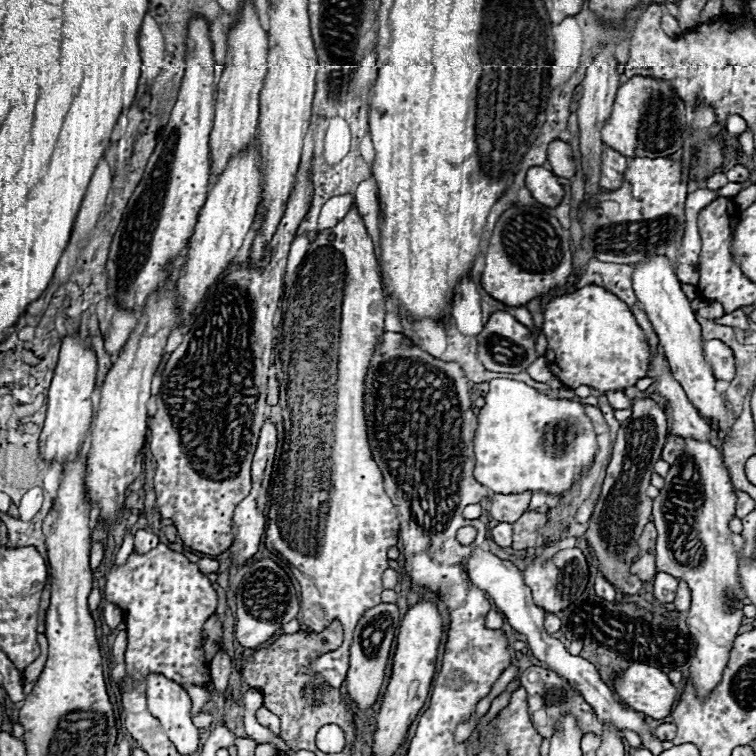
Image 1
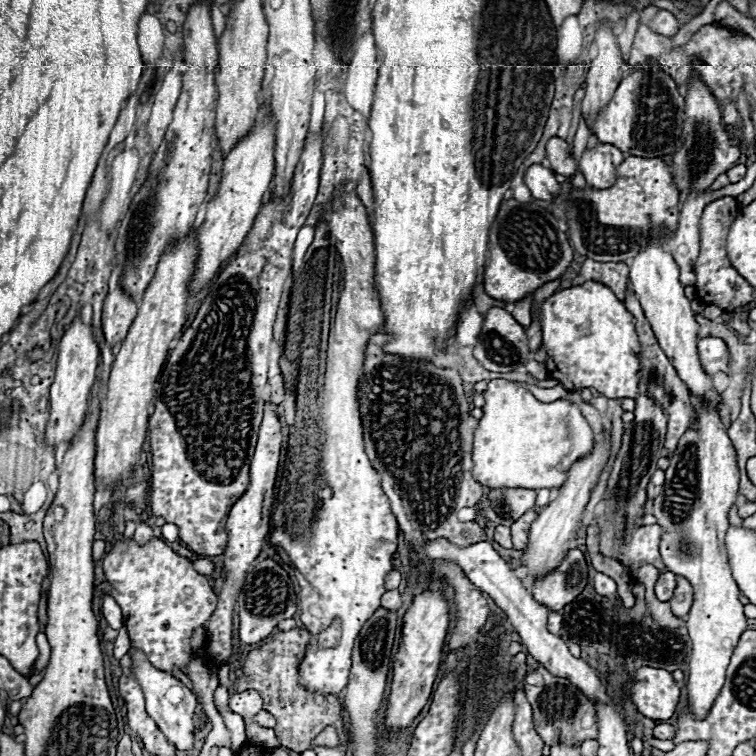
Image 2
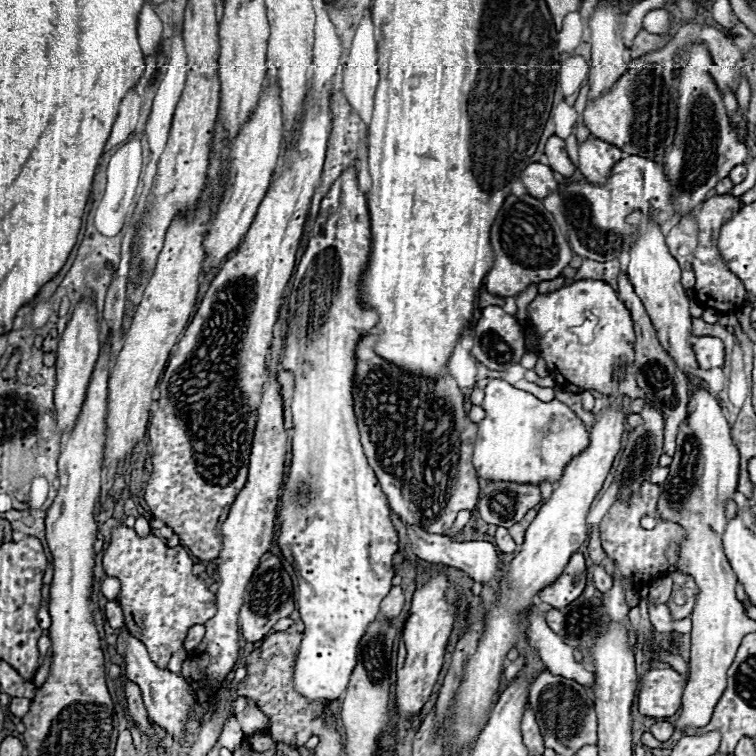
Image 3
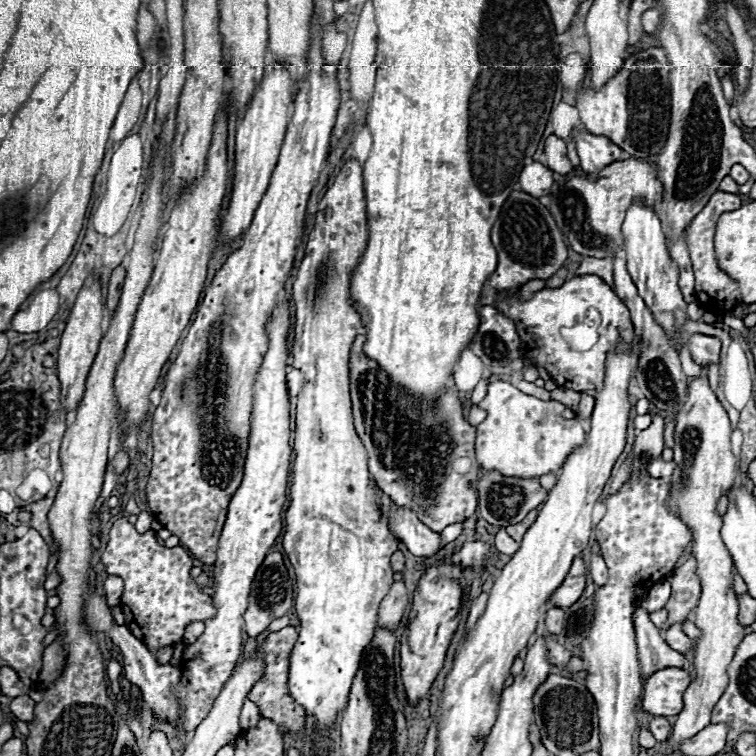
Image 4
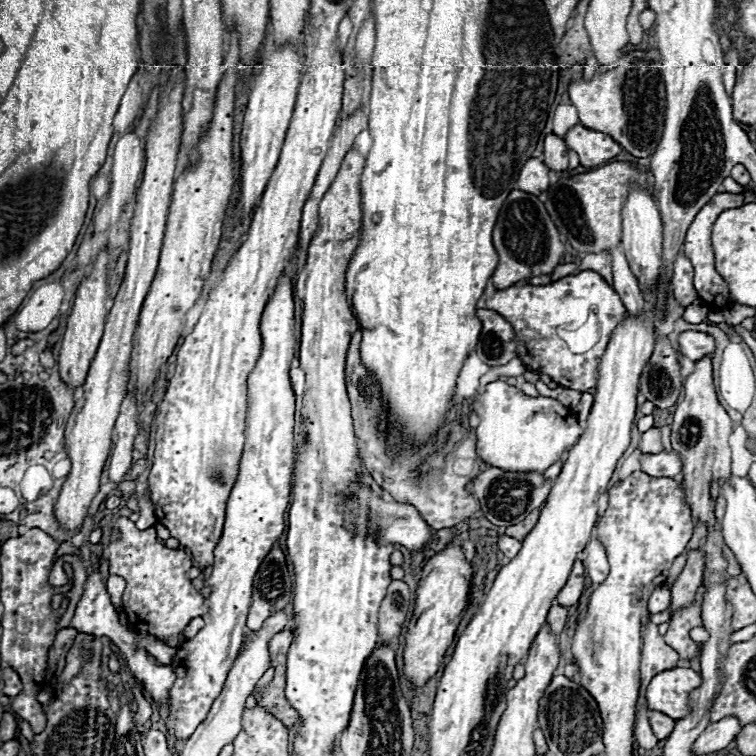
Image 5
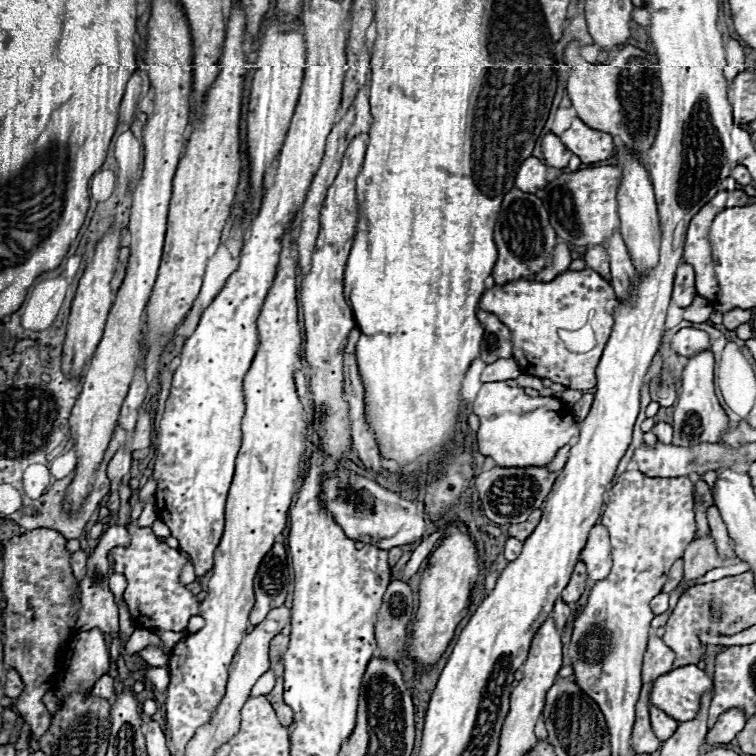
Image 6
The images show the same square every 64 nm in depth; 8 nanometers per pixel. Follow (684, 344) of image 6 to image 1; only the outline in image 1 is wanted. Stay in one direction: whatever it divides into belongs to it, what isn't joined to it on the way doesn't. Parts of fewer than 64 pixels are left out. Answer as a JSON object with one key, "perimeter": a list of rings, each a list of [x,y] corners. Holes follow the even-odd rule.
{"perimeter":[[[704,340],[702,350],[704,350],[706,362],[712,366],[714,376],[730,382],[734,378],[734,374],[736,374],[732,350],[720,340]]]}

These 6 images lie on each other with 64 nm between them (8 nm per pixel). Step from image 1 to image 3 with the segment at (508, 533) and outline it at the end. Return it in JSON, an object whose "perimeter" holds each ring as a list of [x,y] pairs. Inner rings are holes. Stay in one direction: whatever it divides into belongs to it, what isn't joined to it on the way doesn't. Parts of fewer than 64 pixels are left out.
{"perimeter":[[[498,528],[496,530],[496,548],[500,550],[500,552],[506,552],[506,554],[512,554],[512,552],[516,552],[516,544],[514,544],[514,540],[510,538],[510,534],[508,534],[508,530],[506,528]]]}

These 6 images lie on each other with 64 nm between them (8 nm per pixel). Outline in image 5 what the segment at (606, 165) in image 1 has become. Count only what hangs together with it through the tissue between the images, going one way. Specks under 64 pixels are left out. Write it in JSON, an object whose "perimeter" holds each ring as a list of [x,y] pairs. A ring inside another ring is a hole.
{"perimeter":[[[582,124],[572,126],[566,132],[564,142],[570,150],[574,150],[580,156],[580,164],[588,170],[598,166],[598,164],[606,164],[608,160],[618,156],[622,150],[620,144],[614,142],[608,134],[588,130]]]}

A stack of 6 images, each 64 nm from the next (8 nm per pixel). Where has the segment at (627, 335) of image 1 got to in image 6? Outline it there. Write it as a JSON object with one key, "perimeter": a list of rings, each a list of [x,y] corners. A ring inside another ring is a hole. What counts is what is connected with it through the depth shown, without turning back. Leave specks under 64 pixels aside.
{"perimeter":[[[566,270],[550,282],[518,278],[502,286],[484,290],[478,308],[492,312],[512,332],[512,356],[524,374],[548,378],[572,390],[590,390],[596,386],[594,370],[614,326],[614,308],[620,300],[610,282],[594,270]],[[562,338],[592,338],[594,344],[586,352],[570,350]]]}

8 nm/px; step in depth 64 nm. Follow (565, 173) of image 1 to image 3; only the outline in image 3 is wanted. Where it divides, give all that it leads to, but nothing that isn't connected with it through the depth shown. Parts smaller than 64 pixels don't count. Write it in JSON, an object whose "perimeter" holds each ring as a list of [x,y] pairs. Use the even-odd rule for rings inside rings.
{"perimeter":[[[550,136],[546,142],[546,156],[548,156],[548,166],[562,174],[562,176],[572,176],[576,166],[570,162],[568,154],[566,154],[566,146],[564,140],[558,136]]]}

